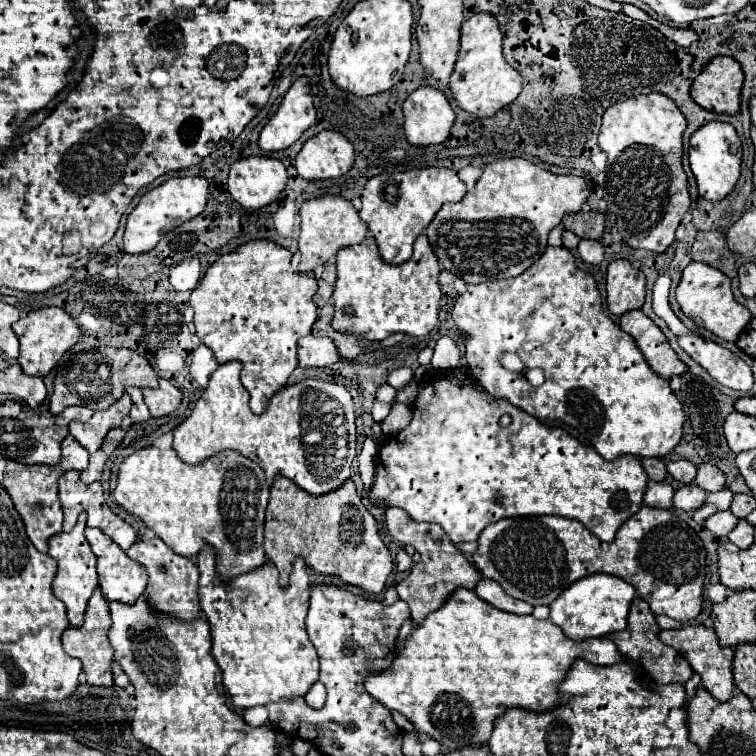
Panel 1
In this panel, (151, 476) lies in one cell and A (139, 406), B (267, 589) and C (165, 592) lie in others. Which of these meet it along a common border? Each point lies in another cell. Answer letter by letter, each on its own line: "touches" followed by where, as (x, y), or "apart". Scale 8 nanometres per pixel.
A: apart
B: touches (218, 570)
C: touches (173, 550)

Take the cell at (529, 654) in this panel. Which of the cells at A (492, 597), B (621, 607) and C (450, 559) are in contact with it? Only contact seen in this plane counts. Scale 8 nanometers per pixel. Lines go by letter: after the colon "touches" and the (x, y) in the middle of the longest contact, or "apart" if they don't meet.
A: touches (496, 606)
B: touches (570, 637)
C: touches (443, 603)

